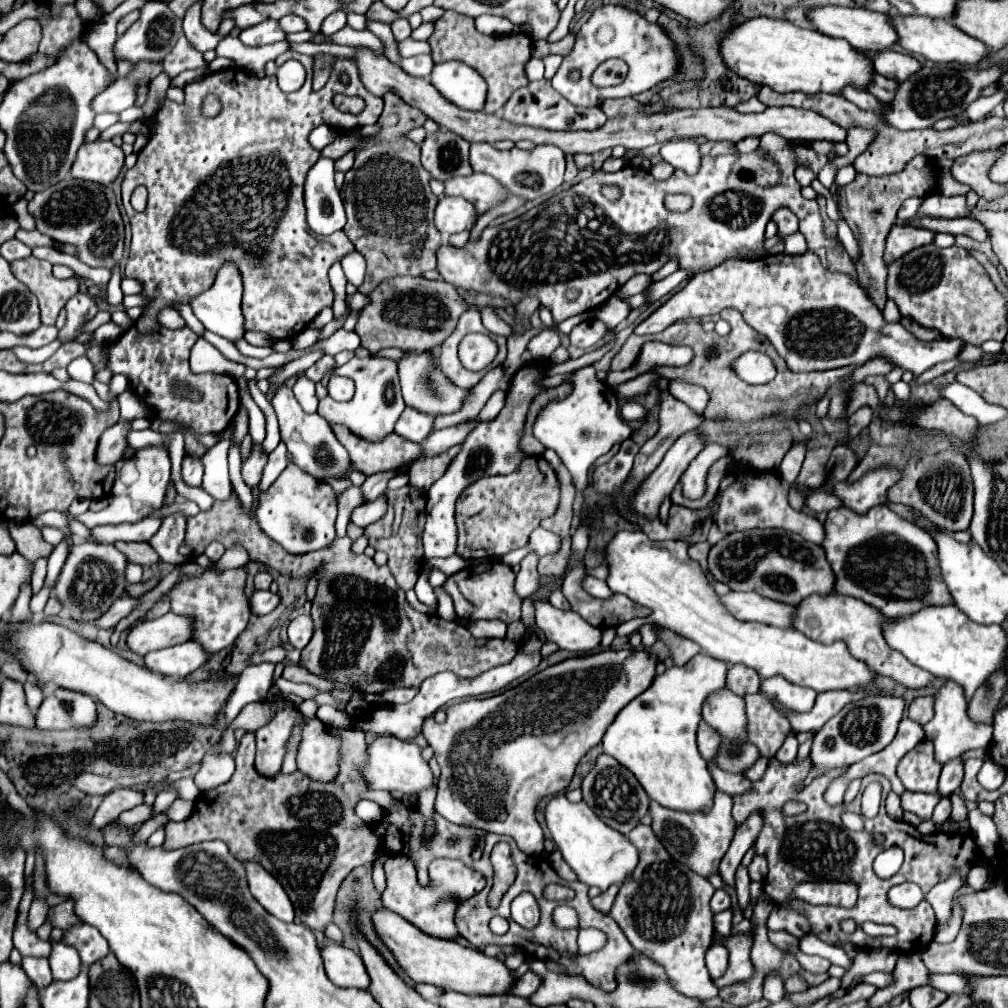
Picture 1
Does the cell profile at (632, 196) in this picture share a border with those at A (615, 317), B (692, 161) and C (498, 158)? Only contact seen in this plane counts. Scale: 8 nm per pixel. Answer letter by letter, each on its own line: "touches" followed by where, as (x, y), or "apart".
A: touches (604, 301)
B: touches (690, 173)
C: touches (550, 193)

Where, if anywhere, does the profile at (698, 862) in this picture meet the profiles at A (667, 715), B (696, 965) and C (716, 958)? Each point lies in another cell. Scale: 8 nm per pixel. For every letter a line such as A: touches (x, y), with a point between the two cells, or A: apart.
A: touches (685, 811)
B: touches (672, 858)
C: apart

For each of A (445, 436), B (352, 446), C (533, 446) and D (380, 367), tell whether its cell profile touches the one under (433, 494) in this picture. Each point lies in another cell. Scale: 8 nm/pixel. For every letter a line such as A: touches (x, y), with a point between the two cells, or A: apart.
A: touches (470, 433)
B: apart
C: touches (519, 445)
D: apart

